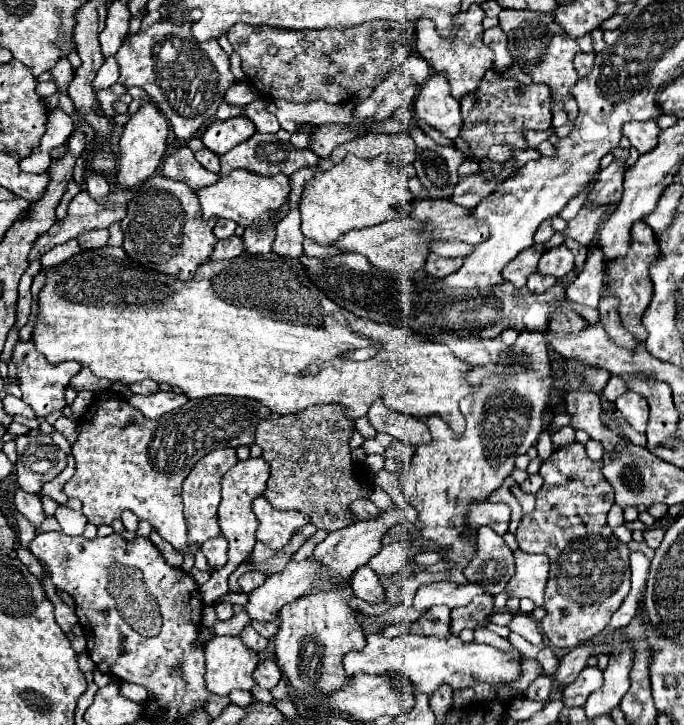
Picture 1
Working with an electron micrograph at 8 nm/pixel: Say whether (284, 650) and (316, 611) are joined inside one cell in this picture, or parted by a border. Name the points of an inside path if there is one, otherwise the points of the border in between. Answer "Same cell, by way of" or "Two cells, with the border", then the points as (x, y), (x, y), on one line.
Same cell, by way of (301, 631)

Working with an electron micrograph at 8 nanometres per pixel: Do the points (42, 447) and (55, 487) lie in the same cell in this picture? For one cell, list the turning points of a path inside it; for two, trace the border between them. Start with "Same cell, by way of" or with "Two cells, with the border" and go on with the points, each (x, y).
Two cells, with the border (41, 494), (43, 485), (45, 483), (48, 483), (49, 481), (52, 481), (53, 479), (55, 479), (55, 477), (58, 477), (67, 468), (69, 457)

